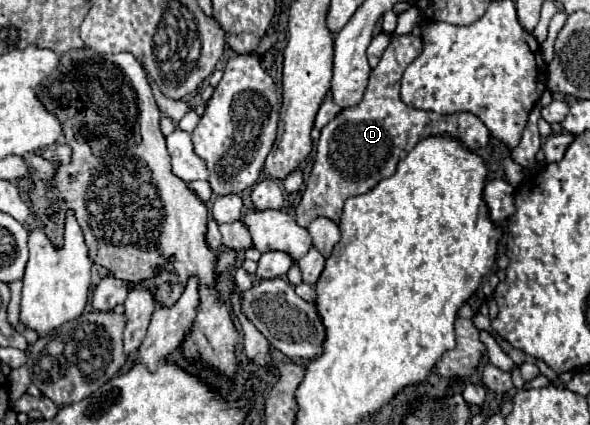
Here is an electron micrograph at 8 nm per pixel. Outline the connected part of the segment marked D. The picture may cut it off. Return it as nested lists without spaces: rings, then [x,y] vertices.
[[[387,32],[387,36],[389,46],[385,48],[379,64],[371,70],[369,84],[365,88],[361,102],[357,106],[341,110],[321,130],[313,170],[295,214],[299,226],[307,228],[319,216],[325,216],[339,224],[345,200],[365,194],[373,186],[377,186],[377,182],[389,178],[395,172],[397,162],[403,158],[403,154],[407,156],[405,150],[413,150],[413,146],[427,136],[447,132],[463,140],[463,144],[471,150],[483,148],[489,142],[489,130],[475,114],[469,112],[437,114],[431,110],[411,108],[401,100],[399,96],[401,74],[421,54],[423,38],[415,34],[399,36],[395,32]]]

